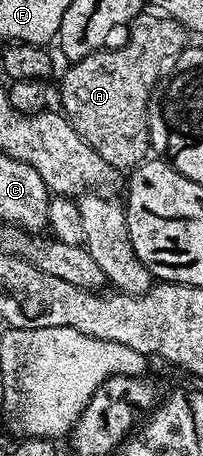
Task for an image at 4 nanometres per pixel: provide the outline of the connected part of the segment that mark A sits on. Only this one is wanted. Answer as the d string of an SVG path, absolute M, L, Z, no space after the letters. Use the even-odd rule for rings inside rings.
M155 16L135 17L130 23L131 29L133 28L132 34L129 35L128 42L121 49L105 47L99 53L86 55L86 59L71 62L67 66L68 70L64 73L62 85L64 106L62 109L68 120L71 121L73 131L87 145L94 147L94 151L98 151L98 155L102 155L102 159L106 159L117 171L135 170L149 160L148 144L151 143L152 137L148 134L148 104L152 101L152 88L156 84L159 86L165 80L170 67L175 66L177 57L186 48L184 26L174 17Z

